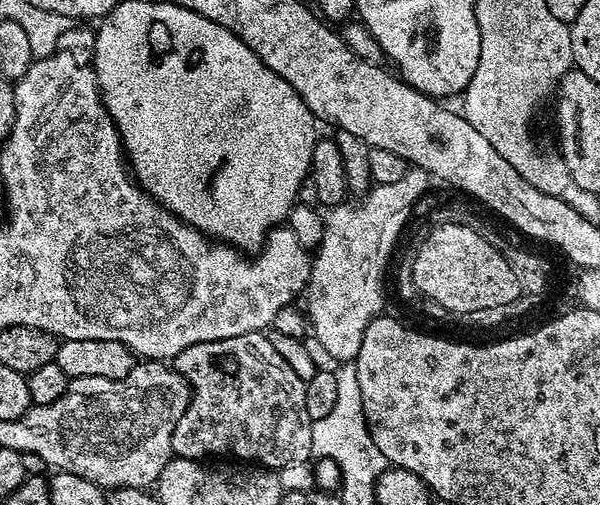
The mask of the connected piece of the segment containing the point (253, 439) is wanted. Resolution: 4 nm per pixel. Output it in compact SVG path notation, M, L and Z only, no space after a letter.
M250 332L217 342L199 342L189 346L189 350L181 350L174 358L173 367L187 379L191 388L191 405L173 430L171 451L178 459L206 461L215 458L211 456L223 456L219 458L234 458L267 470L280 470L312 459L313 421L309 418L309 410L305 410L306 383L273 349L266 333Z

